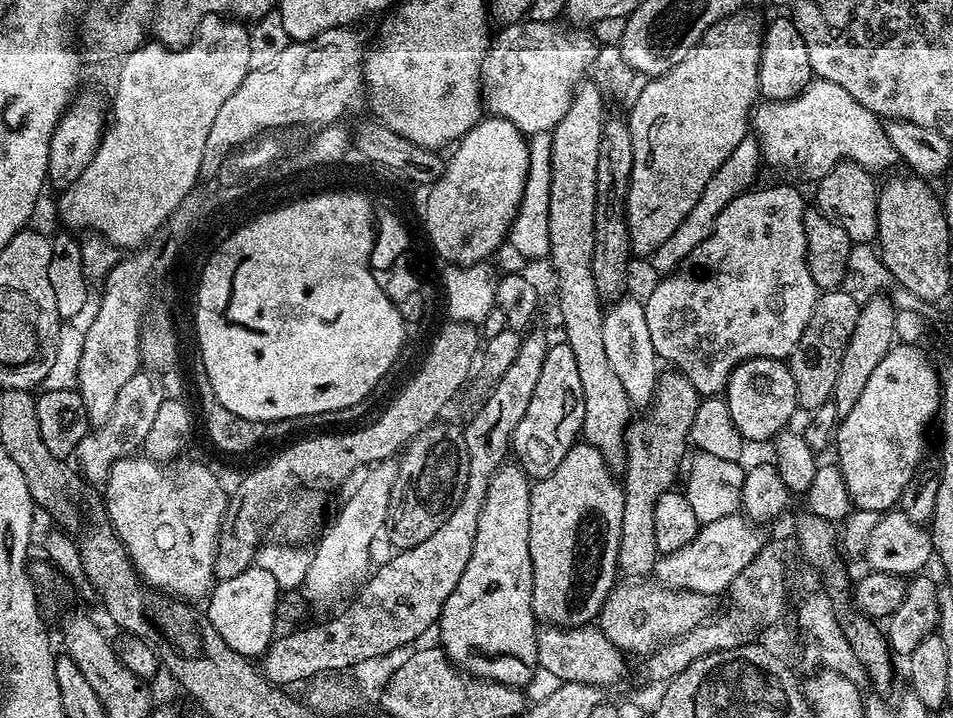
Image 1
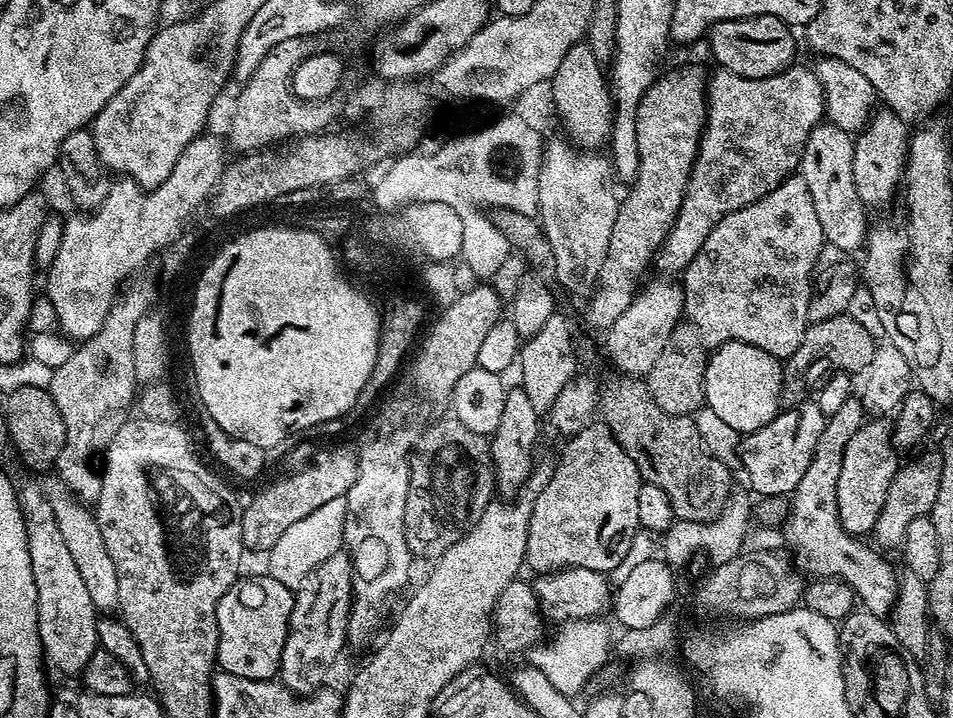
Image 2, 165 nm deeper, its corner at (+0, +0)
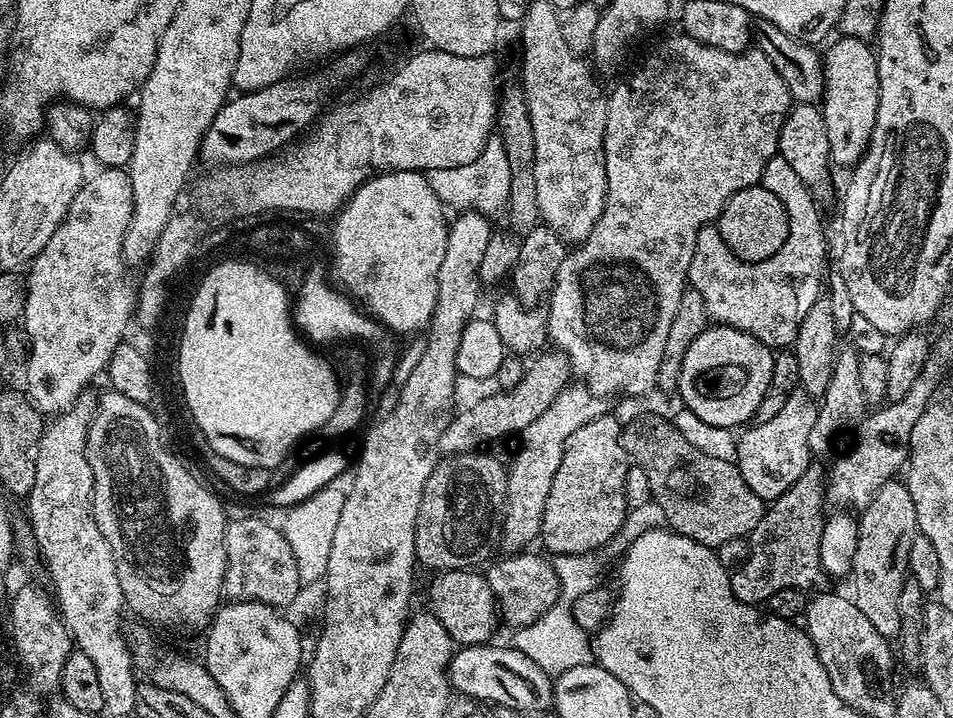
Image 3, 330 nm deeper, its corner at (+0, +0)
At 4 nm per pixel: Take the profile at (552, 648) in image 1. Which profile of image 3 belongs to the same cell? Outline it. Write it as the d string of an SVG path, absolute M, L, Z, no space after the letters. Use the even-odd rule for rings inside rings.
M476 570L440 572L428 584L428 604L433 616L446 626L457 645L486 644L493 639L492 631L498 625L498 609L492 597L487 575Z

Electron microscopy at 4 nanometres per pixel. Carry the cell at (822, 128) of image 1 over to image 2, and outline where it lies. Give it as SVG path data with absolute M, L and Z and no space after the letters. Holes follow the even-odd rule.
M793 66L770 78L742 78L733 72L716 70L707 81L706 99L708 118L704 122L696 161L690 170L686 194L682 198L678 218L654 261L655 267L660 267L664 274L683 273L706 242L710 230L714 230L726 214L758 202L774 191L786 177L793 175L800 167L800 156L804 153L810 130L825 119L824 91L811 67Z

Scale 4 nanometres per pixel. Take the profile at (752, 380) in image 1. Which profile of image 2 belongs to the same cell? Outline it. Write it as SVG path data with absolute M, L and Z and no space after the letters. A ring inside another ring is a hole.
M731 340L708 357L704 375L704 403L738 433L762 430L762 426L766 426L766 422L773 420L777 412L781 411L783 373L783 363L775 356L766 354L766 350Z

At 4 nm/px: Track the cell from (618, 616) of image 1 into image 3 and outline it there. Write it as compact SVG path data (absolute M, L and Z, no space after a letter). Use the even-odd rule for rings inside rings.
M532 550L504 554L501 560L493 559L487 568L486 575L490 582L492 597L496 602L499 619L503 623L505 620L510 626L509 629L525 628L538 622L538 618L542 618L546 610L554 607L559 598L559 580L555 576L551 559L543 560L542 557L535 556Z

